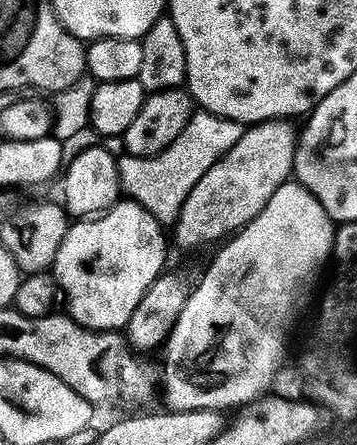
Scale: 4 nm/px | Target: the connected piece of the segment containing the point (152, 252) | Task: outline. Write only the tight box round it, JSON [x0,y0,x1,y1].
[57,198,169,332]

